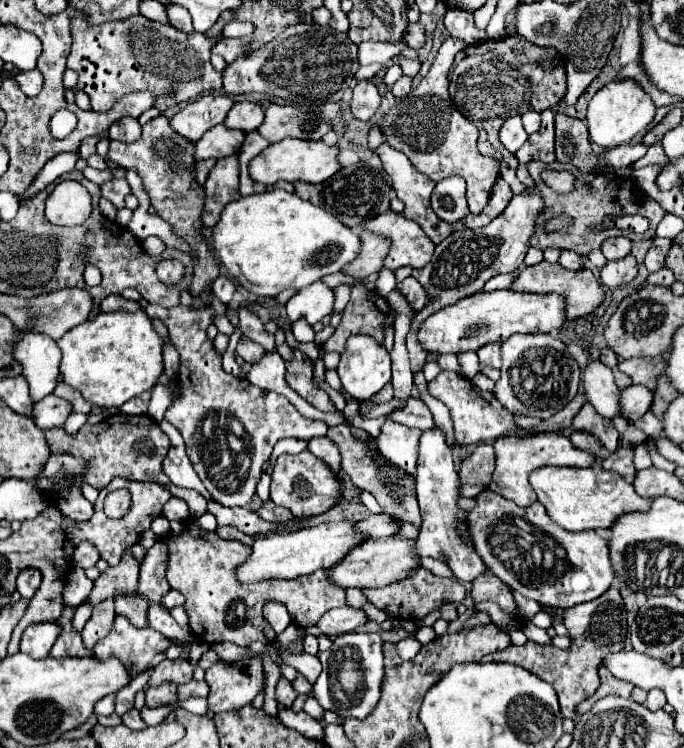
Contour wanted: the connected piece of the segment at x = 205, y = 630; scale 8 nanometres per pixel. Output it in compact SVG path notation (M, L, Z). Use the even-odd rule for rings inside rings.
M188 524L186 528L184 534L164 536L170 552L166 578L174 590L186 596L184 608L190 616L190 630L200 642L210 646L224 640L238 646L250 646L256 640L270 642L274 632L262 618L262 606L268 600L282 602L300 628L316 626L320 616L328 610L346 604L346 592L330 580L326 568L294 580L260 580L254 584L242 584L236 578L236 568L250 556L250 546L222 540L216 532L200 530L194 524Z

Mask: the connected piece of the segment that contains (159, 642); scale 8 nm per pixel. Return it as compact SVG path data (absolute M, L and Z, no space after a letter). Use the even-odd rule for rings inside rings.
M116 616L110 634L94 646L94 654L100 660L120 658L128 668L128 672L132 674L132 678L136 678L148 668L150 660L158 652L164 652L172 644L178 644L184 652L184 660L190 660L190 648L184 642L166 638L164 634L152 630L150 626L136 628L128 622L128 618Z

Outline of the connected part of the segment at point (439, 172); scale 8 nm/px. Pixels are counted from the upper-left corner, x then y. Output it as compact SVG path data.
M448 36L442 42L438 56L430 72L422 78L420 86L414 88L408 98L396 102L396 106L382 118L380 126L386 142L392 148L404 152L412 166L434 182L440 182L446 176L454 174L462 176L468 184L468 206L474 214L478 214L488 204L488 196L496 178L500 176L500 168L496 158L488 158L478 152L478 128L456 110L448 96L448 70L454 62L454 56L466 46L468 44L464 40Z

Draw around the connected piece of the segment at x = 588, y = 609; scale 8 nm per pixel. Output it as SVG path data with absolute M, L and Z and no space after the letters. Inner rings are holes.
M610 588L600 598L564 610L564 626L568 628L568 636L572 646L568 650L558 650L554 646L540 646L536 642L526 642L522 646L508 646L504 652L496 652L484 656L484 662L510 662L526 668L528 672L536 674L544 682L548 682L560 700L560 710L564 718L578 720L576 706L588 700L600 686L598 666L602 664L604 656L612 652L620 652L626 640L626 608L622 596L616 588Z

